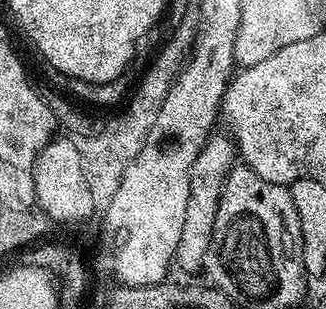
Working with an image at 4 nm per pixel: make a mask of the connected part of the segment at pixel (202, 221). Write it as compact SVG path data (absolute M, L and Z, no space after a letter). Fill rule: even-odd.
M209 137L190 168L190 200L186 204L186 221L182 223L182 240L178 240L174 259L175 265L181 266L184 270L197 269L199 271L203 267L204 258L210 248L210 240L214 232L214 216L218 212L222 188L228 178L228 171L234 165L233 147L229 139L224 138Z

